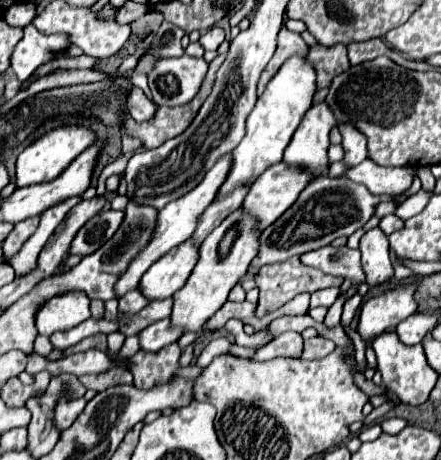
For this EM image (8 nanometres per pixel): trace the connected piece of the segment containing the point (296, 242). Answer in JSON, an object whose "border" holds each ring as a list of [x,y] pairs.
{"border":[[[317,177],[301,191],[297,201],[275,223],[261,231],[259,253],[251,265],[263,267],[267,263],[287,261],[293,255],[303,255],[307,251],[325,247],[337,237],[349,237],[369,221],[375,205],[383,199],[389,199],[389,195],[375,197],[363,185],[357,185],[347,177]]]}

